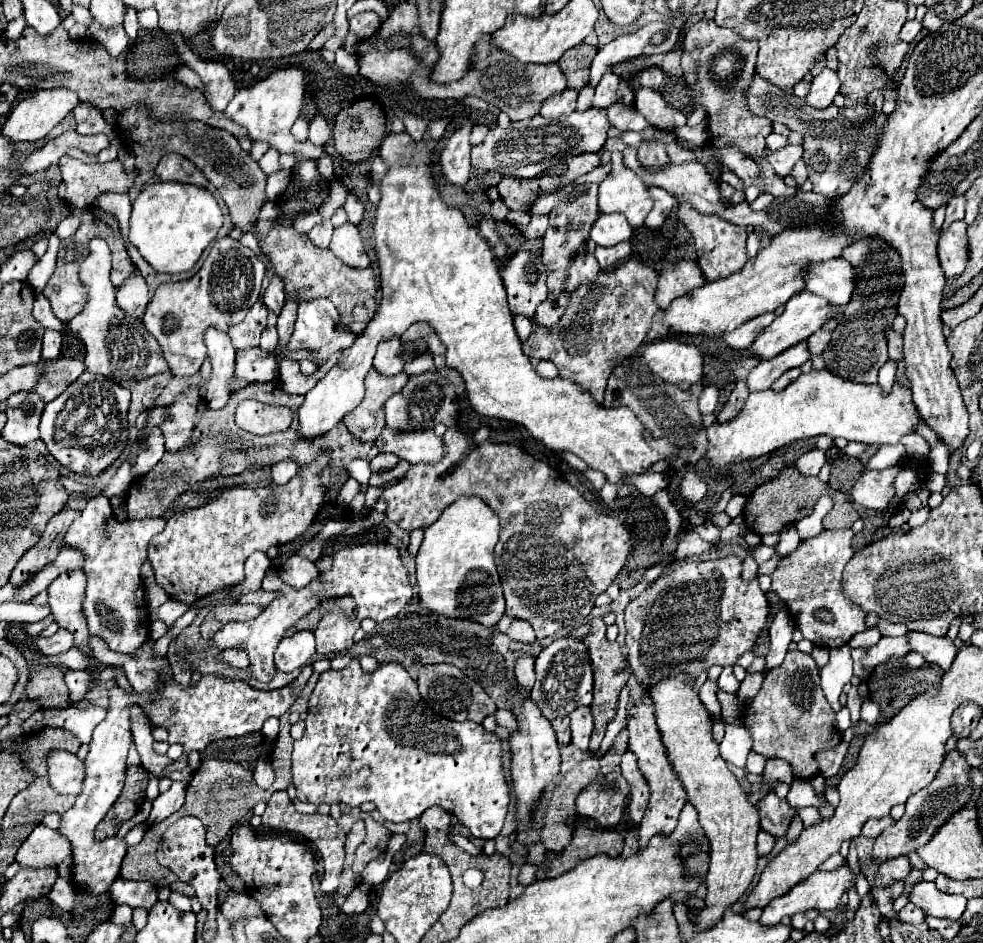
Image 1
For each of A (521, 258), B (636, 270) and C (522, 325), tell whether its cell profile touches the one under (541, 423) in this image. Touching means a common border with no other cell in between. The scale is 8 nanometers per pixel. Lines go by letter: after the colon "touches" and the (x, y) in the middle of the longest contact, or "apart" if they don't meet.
A: touches (505, 290)
B: touches (580, 388)
C: touches (515, 329)

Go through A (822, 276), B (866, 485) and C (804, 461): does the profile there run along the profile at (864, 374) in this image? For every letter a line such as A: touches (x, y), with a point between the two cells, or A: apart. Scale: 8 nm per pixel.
A: touches (855, 278)
B: apart
C: apart

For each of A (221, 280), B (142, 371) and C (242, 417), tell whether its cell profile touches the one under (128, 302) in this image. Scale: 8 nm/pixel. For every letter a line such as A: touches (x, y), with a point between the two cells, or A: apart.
A: touches (145, 309)
B: touches (121, 307)
C: apart

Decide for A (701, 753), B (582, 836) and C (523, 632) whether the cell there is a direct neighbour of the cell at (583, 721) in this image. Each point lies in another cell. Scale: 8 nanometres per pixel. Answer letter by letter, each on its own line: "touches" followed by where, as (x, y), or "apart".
A: apart
B: apart
C: apart

